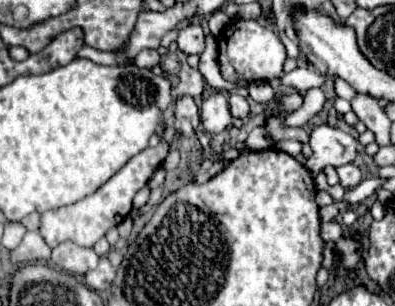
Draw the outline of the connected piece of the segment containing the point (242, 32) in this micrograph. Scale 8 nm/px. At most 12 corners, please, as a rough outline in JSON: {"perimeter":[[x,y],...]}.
{"perimeter":[[235,20],[219,38],[225,80],[249,84],[283,72],[279,36]]}

